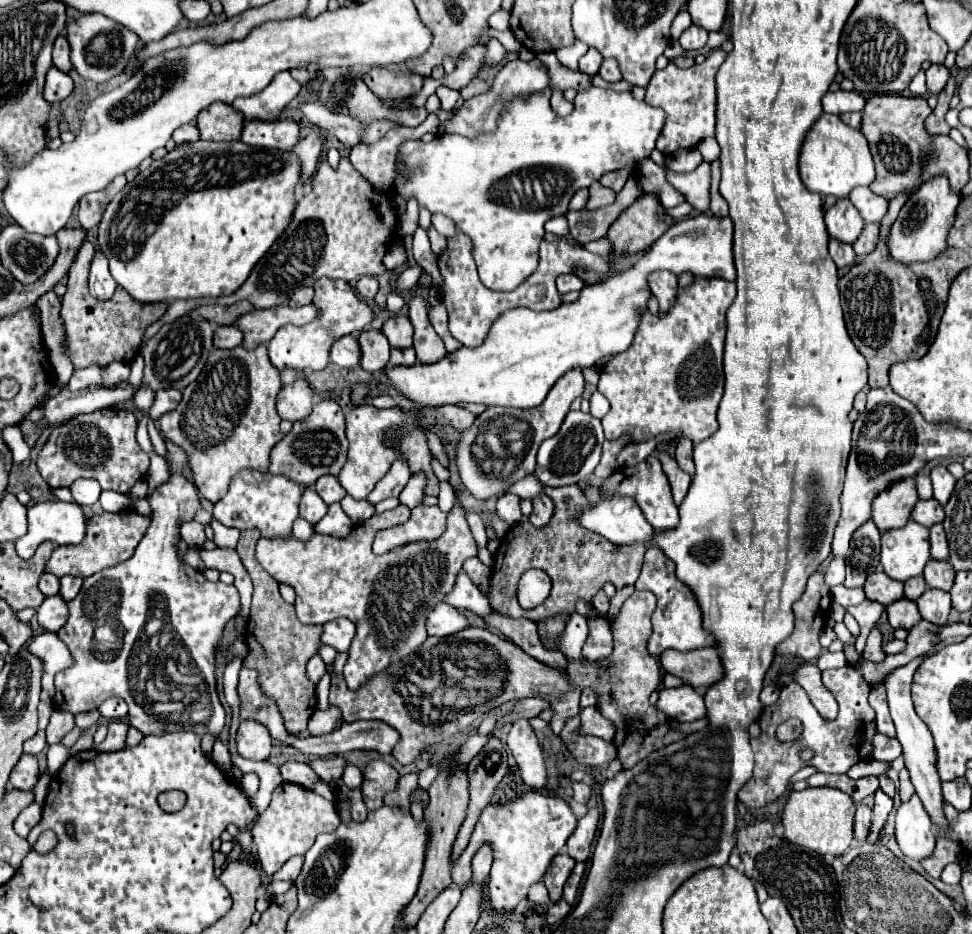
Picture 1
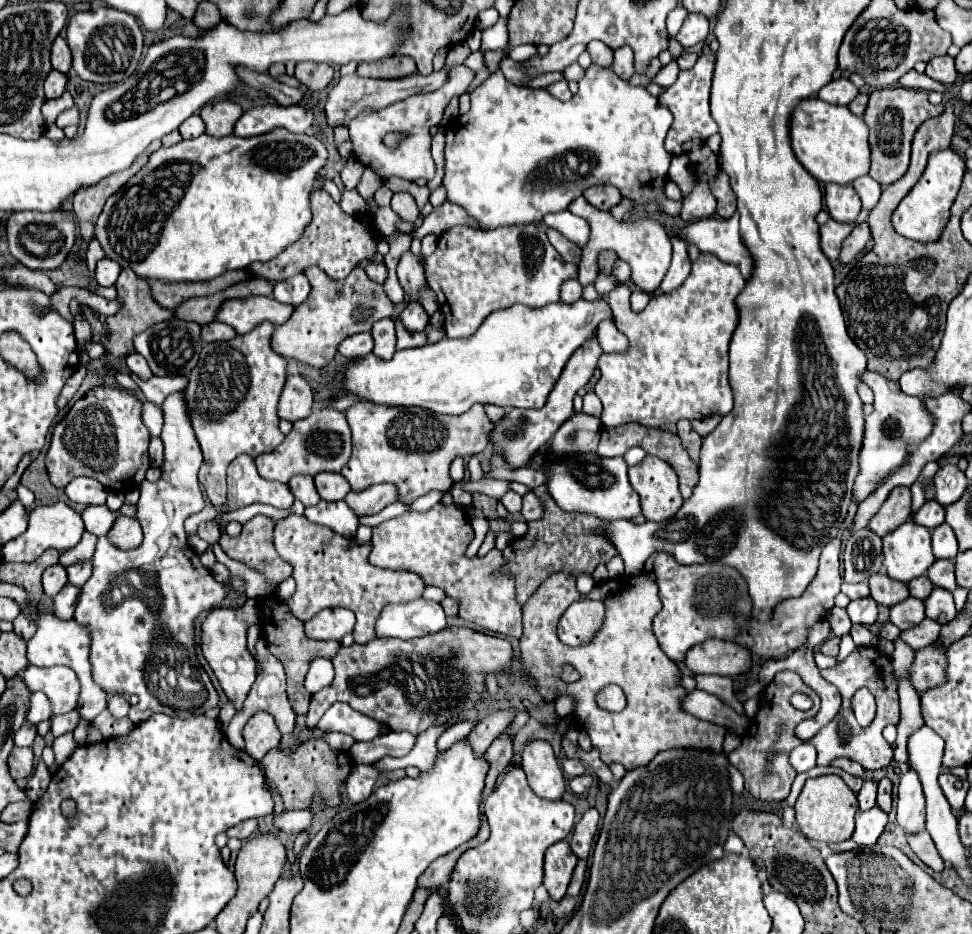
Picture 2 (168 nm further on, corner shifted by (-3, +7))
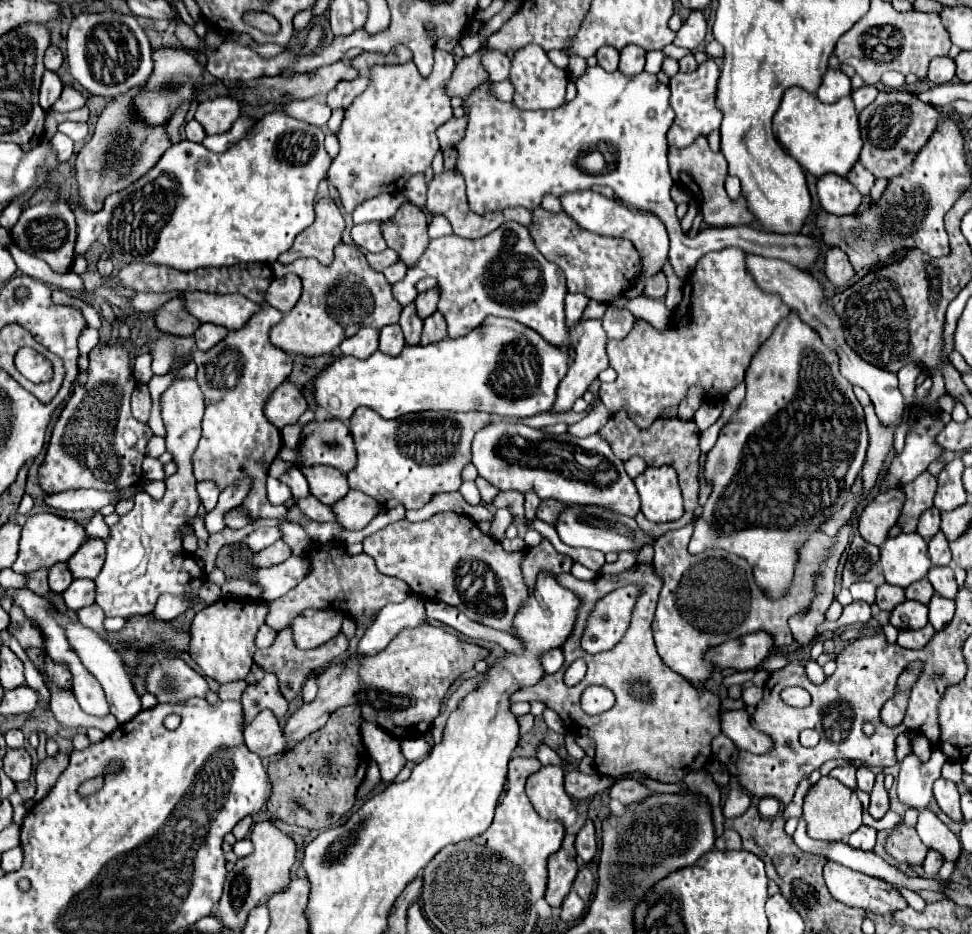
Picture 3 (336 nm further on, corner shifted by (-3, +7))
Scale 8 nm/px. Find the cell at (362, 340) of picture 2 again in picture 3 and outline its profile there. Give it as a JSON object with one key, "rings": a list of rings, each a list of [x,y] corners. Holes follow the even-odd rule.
{"rings":[[[361,328],[355,336],[347,338],[341,344],[341,354],[355,356],[355,358],[369,358],[377,350],[379,332],[373,328]]]}

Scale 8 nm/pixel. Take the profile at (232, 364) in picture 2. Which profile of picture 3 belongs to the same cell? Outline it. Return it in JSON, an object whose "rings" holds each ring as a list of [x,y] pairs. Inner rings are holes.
{"rings":[[[271,306],[257,312],[241,330],[233,330],[213,348],[201,352],[193,352],[193,360],[197,364],[197,384],[205,396],[205,416],[203,416],[203,434],[199,440],[199,448],[193,454],[195,478],[213,480],[219,490],[225,490],[233,480],[241,480],[241,476],[253,476],[253,490],[245,496],[245,504],[241,508],[249,514],[249,518],[277,518],[285,520],[287,508],[273,506],[265,496],[265,478],[271,460],[279,454],[283,442],[279,436],[279,428],[273,426],[265,414],[265,402],[273,394],[273,390],[285,382],[291,374],[293,360],[287,352],[281,352],[269,342],[269,330],[283,318],[283,314]]]}

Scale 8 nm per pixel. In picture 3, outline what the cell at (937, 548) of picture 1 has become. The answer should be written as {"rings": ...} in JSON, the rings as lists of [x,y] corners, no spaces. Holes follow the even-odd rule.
{"rings":[[[937,532],[929,540],[929,558],[935,566],[947,566],[951,562],[951,552],[949,552],[949,540],[945,540],[943,532]]]}

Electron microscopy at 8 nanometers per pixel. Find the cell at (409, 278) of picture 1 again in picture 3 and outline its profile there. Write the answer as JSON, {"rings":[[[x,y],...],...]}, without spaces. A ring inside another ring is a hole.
{"rings":[[[435,216],[431,222],[429,222],[429,236],[431,238],[437,238],[437,236],[445,236],[445,234],[451,234],[451,226],[449,222],[443,218],[443,216]]]}

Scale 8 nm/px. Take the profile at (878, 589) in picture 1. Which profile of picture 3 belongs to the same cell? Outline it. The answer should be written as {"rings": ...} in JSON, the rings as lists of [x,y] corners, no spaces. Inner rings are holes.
{"rings":[[[879,584],[877,586],[877,606],[881,610],[893,610],[897,604],[905,600],[905,590],[903,588],[893,588],[891,584]]]}

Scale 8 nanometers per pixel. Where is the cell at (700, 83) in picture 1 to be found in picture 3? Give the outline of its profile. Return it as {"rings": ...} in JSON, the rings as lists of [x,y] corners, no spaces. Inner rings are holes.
{"rings":[[[707,58],[703,64],[699,64],[697,70],[689,74],[675,74],[671,78],[671,108],[675,110],[675,120],[667,132],[667,142],[671,148],[685,148],[697,140],[697,136],[709,136],[713,130],[719,128],[721,124],[721,112],[715,108],[715,90],[717,90],[717,80],[719,80],[719,66]]]}

